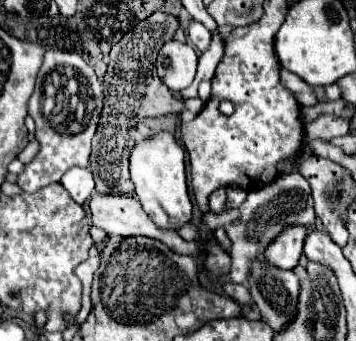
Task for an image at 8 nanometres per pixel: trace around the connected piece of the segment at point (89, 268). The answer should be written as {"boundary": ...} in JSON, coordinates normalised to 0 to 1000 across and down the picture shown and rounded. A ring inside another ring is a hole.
{"boundary":[[[253,754],[253,760],[242,760],[236,771],[225,771],[213,789],[208,789],[208,801],[225,812],[225,824],[230,824],[230,906],[225,906],[225,918],[219,924],[208,924],[202,935],[197,935],[197,953],[213,953],[213,947],[236,947],[242,941],[242,930],[247,930],[247,918],[253,918],[253,836],[258,836],[258,806],[264,806],[264,795],[270,795],[270,783],[275,783],[275,754]]]}

